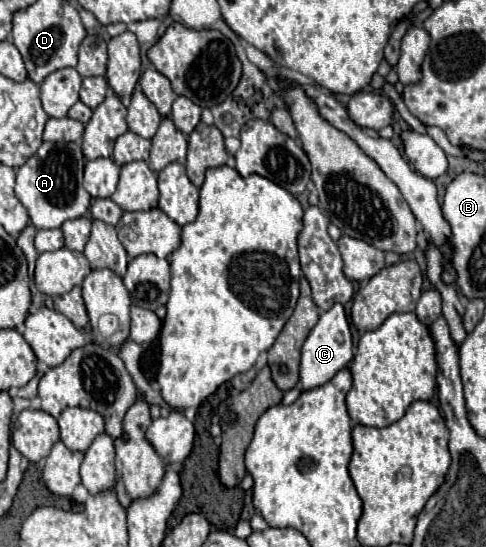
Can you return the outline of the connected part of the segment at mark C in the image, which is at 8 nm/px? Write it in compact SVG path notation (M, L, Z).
M333 304L331 310L323 312L319 316L319 322L307 336L303 344L303 356L301 356L301 384L305 390L311 390L315 386L321 386L329 382L341 368L345 368L353 358L353 340L349 330L349 320L345 314L343 304Z

